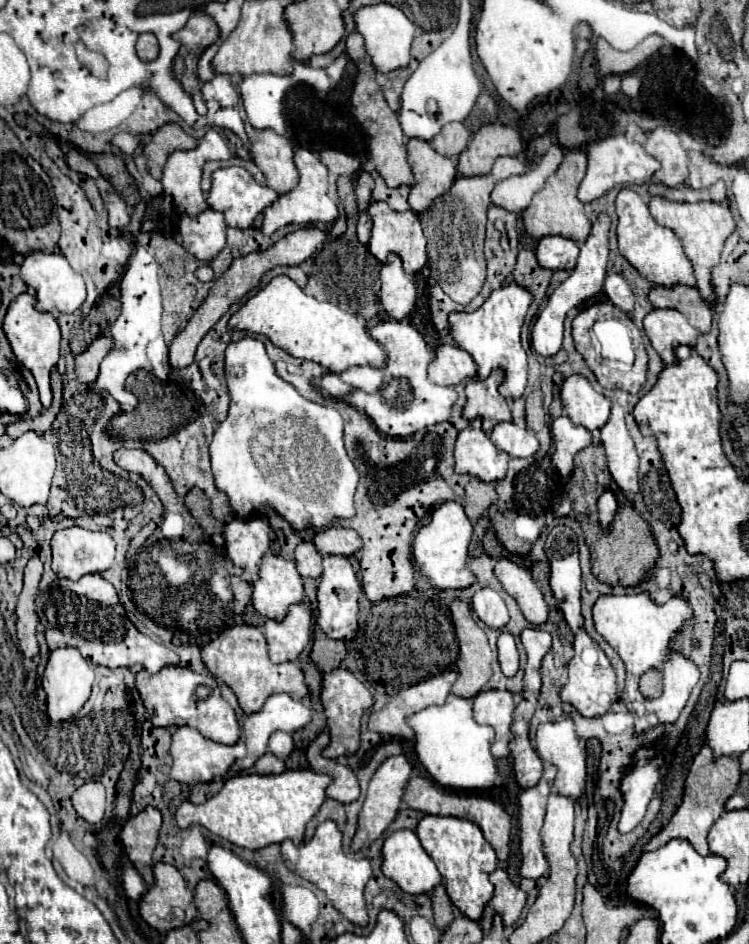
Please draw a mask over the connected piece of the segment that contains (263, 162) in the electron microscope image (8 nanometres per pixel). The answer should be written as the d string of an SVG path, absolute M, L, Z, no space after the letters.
M239 101L239 109L243 115L247 137L251 141L251 149L249 149L251 157L255 165L261 169L261 173L265 175L267 187L277 191L279 195L289 193L299 183L299 173L293 163L293 143L287 137L281 137L269 129L259 131L251 127L245 119L241 101Z

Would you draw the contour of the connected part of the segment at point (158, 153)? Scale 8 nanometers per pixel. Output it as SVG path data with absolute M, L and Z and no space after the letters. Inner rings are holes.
M177 123L163 125L157 133L153 133L151 143L147 143L143 149L149 173L159 181L163 173L163 165L173 151L187 151L195 147L197 147L197 139L187 135Z

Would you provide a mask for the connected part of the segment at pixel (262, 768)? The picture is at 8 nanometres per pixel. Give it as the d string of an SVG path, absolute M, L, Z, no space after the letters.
M265 753L263 757L259 757L259 761L243 773L259 773L259 775L269 775L269 773L283 773L285 771L285 763L281 759L277 759L273 753Z

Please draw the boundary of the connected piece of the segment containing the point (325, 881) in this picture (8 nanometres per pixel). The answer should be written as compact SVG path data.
M325 821L323 825L317 827L315 835L311 841L293 845L291 841L281 843L281 857L287 869L295 871L303 879L311 881L317 885L327 899L333 903L333 907L351 923L355 925L367 925L367 909L365 909L365 899L363 899L363 887L371 877L371 863L369 859L351 859L343 853L343 843L341 843L341 831L333 821Z

